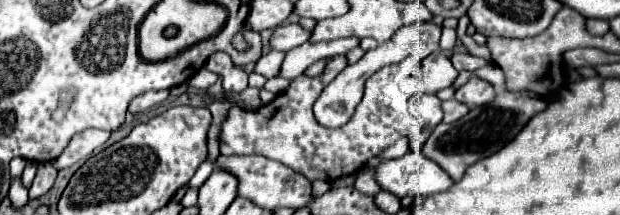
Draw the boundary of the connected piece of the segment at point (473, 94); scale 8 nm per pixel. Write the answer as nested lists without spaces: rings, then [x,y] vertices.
[[[471,76],[467,84],[463,84],[457,92],[455,92],[455,100],[467,104],[469,108],[475,108],[475,106],[483,106],[487,102],[491,102],[491,98],[495,98],[495,88],[477,78],[477,76]]]

